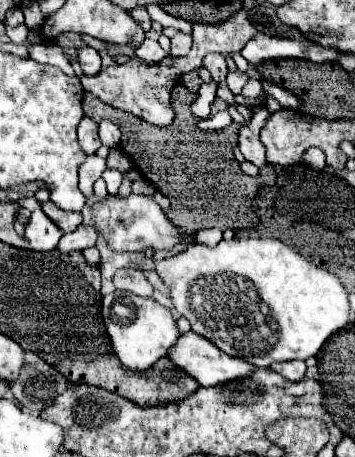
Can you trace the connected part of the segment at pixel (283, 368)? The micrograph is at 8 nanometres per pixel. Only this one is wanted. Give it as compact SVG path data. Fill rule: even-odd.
M287 361L287 363L275 363L275 365L271 365L271 369L291 381L301 381L305 377L307 365L305 365L305 361Z

